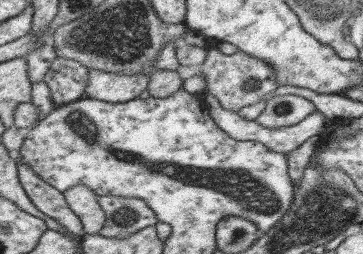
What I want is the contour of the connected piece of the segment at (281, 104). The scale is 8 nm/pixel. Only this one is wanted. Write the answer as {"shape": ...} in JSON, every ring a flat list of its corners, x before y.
{"shape":[[278,95,266,101,266,107,255,120,268,128,291,126,302,121,314,110,316,109,313,105,302,102,295,95]]}

